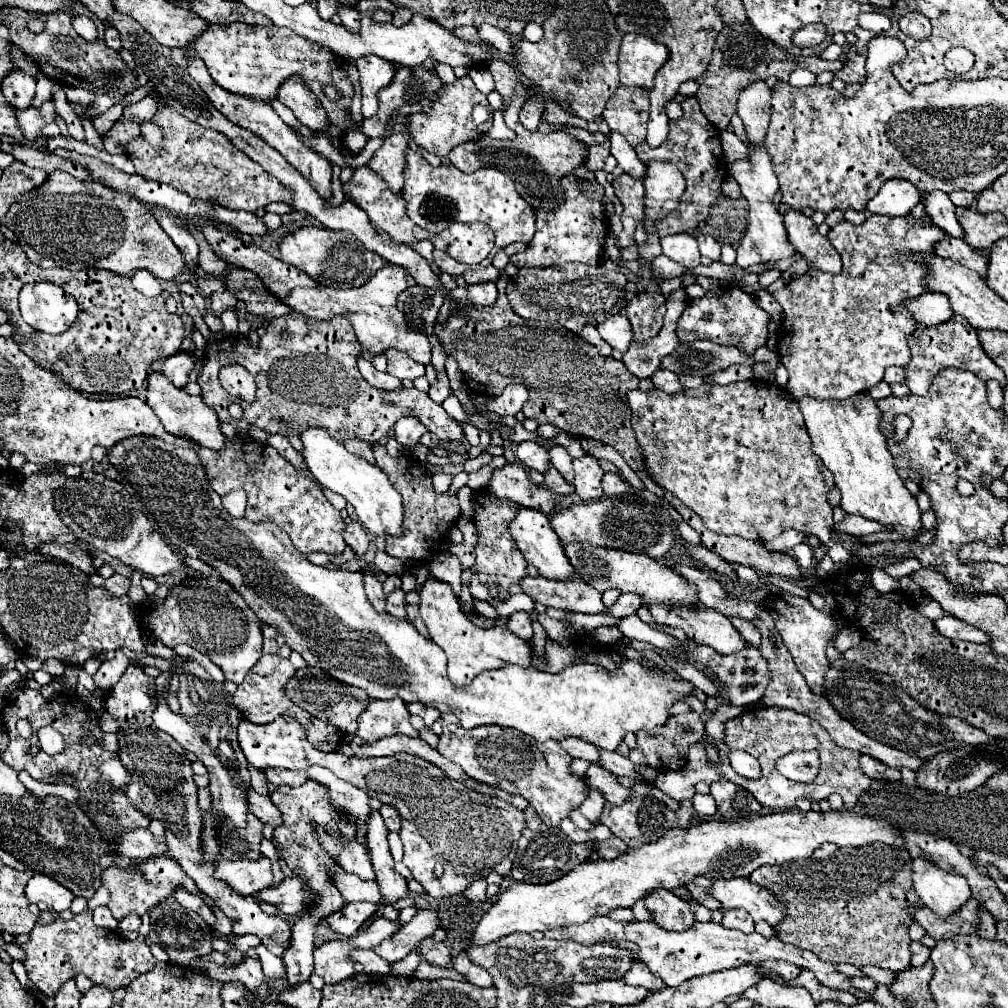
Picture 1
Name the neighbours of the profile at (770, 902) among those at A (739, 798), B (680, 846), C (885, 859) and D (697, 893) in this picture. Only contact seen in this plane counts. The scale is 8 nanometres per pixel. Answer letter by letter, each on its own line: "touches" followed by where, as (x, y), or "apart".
A: apart
B: touches (731, 878)
C: touches (774, 894)
D: touches (714, 897)

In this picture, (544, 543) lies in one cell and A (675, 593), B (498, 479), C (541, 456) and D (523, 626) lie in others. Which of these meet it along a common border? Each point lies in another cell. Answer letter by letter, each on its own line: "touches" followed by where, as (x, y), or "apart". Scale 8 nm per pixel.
A: touches (568, 560)
B: touches (534, 508)
C: apart
D: apart

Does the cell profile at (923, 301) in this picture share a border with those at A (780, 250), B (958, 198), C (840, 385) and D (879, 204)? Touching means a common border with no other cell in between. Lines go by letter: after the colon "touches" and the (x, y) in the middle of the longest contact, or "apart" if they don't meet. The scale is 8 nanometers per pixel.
A: apart
B: apart
C: touches (909, 310)
D: apart

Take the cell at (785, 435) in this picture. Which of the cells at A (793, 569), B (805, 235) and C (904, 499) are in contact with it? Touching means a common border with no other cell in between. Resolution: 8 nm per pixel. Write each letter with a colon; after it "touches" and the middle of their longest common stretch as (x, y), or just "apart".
A: touches (707, 526)
B: apart
C: touches (811, 444)

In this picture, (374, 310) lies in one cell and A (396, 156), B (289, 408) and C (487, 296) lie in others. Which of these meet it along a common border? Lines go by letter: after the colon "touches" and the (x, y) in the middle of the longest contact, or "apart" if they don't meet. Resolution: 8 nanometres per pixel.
A: apart
B: touches (330, 319)
C: apart

